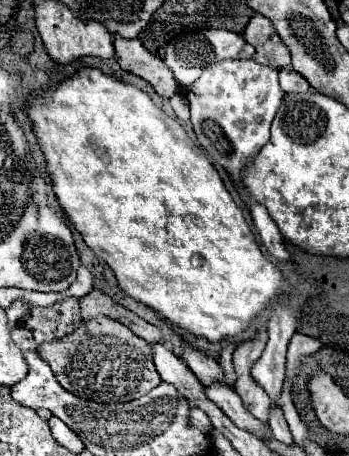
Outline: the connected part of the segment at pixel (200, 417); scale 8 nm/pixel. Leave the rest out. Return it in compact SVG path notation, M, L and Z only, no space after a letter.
M192 407L192 411L190 411L190 423L192 423L194 427L198 427L200 431L204 431L204 433L210 433L210 431L212 431L210 419L208 419L206 413L204 413L202 409L198 409L198 407Z

